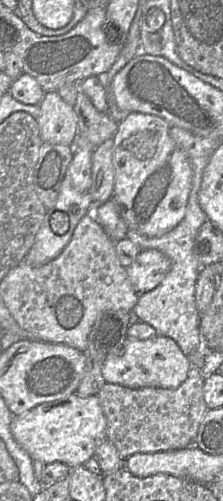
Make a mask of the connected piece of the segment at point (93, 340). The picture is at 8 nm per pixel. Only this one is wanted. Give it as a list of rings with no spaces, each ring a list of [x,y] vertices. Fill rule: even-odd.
[[[106,310],[99,314],[89,333],[85,355],[84,375],[76,389],[80,397],[97,395],[106,383],[101,372],[102,365],[109,355],[118,353],[127,338],[127,329],[130,326],[130,312],[123,310]]]

